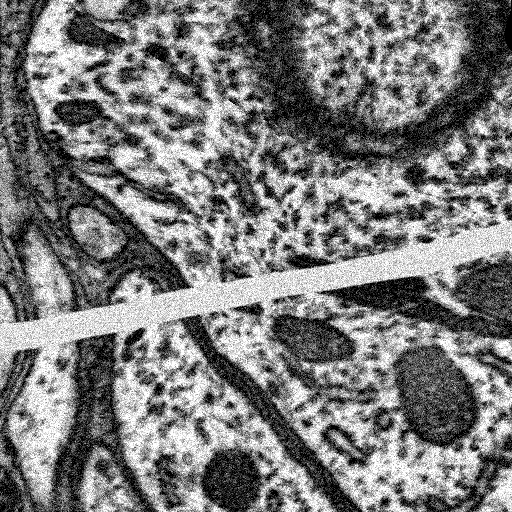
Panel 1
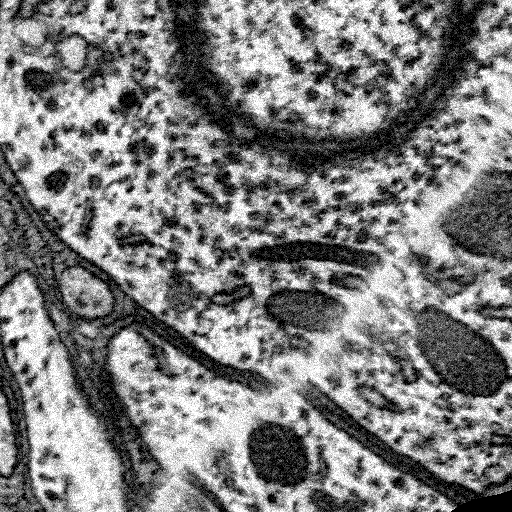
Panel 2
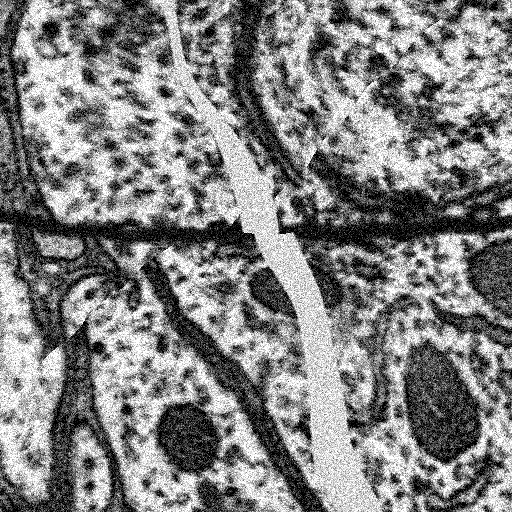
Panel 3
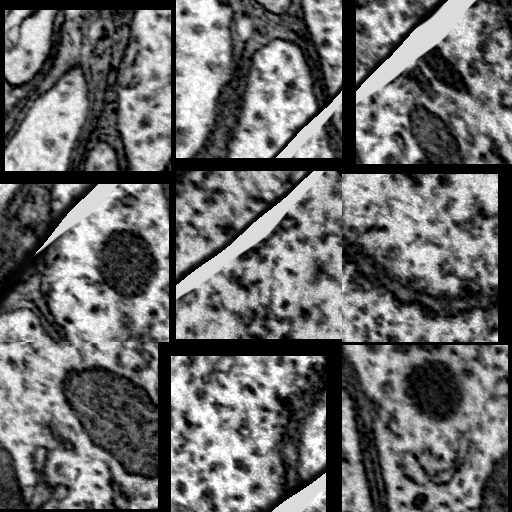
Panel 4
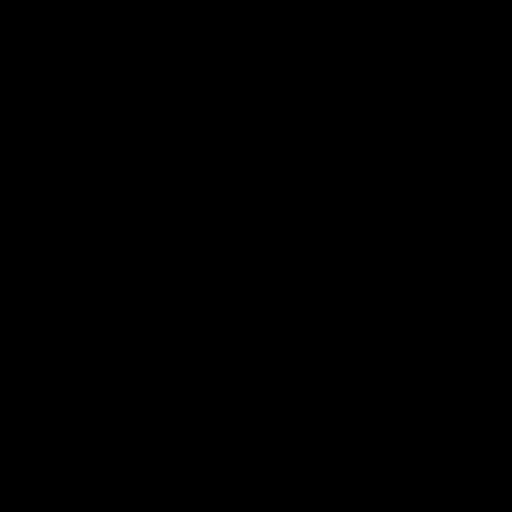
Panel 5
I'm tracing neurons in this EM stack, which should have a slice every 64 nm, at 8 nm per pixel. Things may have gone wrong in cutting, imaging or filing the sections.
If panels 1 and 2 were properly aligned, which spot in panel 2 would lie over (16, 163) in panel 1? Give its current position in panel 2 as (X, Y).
(15, 244)

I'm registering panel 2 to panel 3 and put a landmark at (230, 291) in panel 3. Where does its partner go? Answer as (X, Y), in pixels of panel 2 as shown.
(245, 328)

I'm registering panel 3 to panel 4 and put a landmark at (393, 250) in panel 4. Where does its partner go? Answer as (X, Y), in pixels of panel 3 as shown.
(416, 195)

